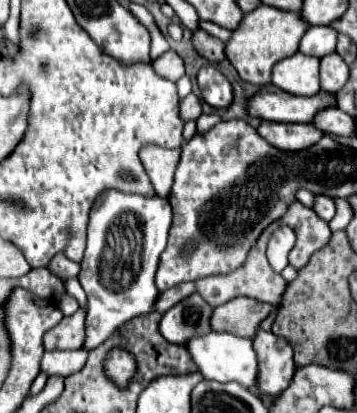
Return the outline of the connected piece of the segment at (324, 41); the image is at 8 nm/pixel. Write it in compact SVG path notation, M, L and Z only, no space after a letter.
M308 27L300 39L300 53L312 57L330 55L336 49L336 31L332 27Z

